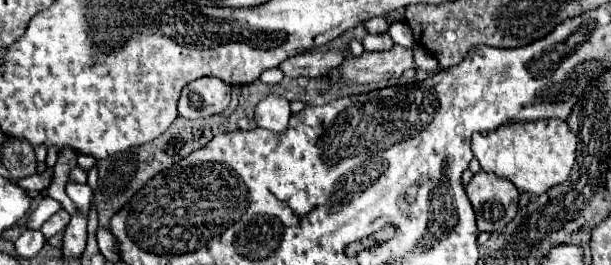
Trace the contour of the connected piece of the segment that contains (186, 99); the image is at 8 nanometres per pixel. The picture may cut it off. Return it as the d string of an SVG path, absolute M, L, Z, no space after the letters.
M198 78L182 90L178 112L184 118L208 118L230 104L230 84L218 78Z

